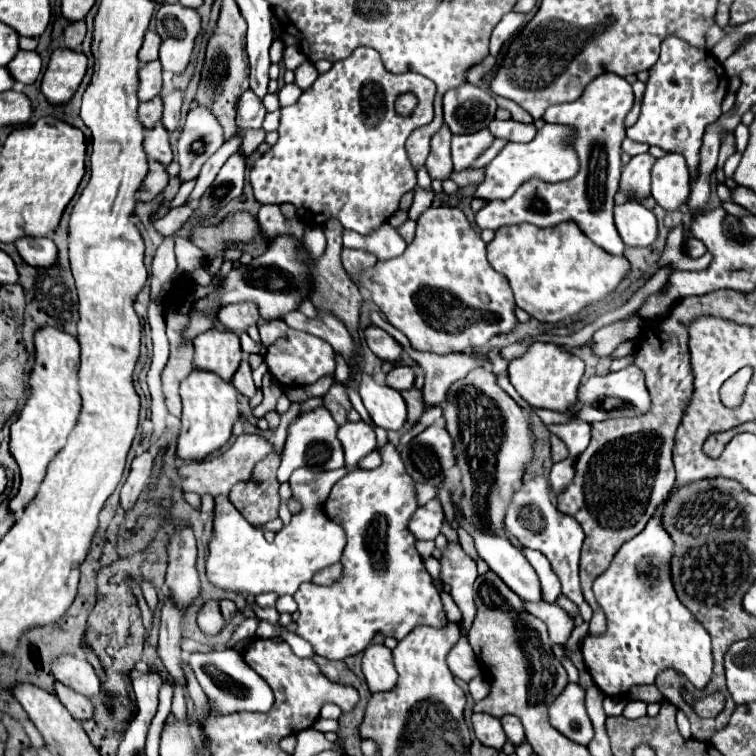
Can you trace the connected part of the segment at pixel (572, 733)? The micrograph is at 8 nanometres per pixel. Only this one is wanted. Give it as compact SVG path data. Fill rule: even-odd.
M568 683L566 689L548 707L550 725L578 745L588 745L594 737L590 717L584 707L584 689Z

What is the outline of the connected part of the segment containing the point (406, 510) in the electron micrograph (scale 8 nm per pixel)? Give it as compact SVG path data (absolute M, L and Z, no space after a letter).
M390 441L378 451L382 465L372 471L350 471L334 485L324 505L326 515L340 523L348 537L340 559L344 575L328 587L302 583L294 595L300 611L296 635L306 639L316 655L332 661L362 653L378 633L400 641L420 625L448 625L440 595L408 531L408 519L418 507L414 481Z

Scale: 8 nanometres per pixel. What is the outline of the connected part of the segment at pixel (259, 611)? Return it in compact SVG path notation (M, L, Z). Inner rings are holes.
M250 601L250 607L252 607L252 611L256 613L258 619L264 619L264 621L270 621L270 623L278 625L278 611L276 611L276 607L260 607L254 601Z

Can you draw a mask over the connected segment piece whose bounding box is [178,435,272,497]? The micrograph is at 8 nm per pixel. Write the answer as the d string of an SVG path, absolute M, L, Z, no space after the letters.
M240 435L236 437L234 445L220 457L214 459L204 459L204 461L190 461L182 467L178 467L178 475L180 475L180 483L184 491L194 491L198 495L210 493L212 497L216 495L228 495L230 489L234 487L234 483L238 481L248 481L252 467L264 459L268 453L272 451L272 445L260 437L260 435Z

